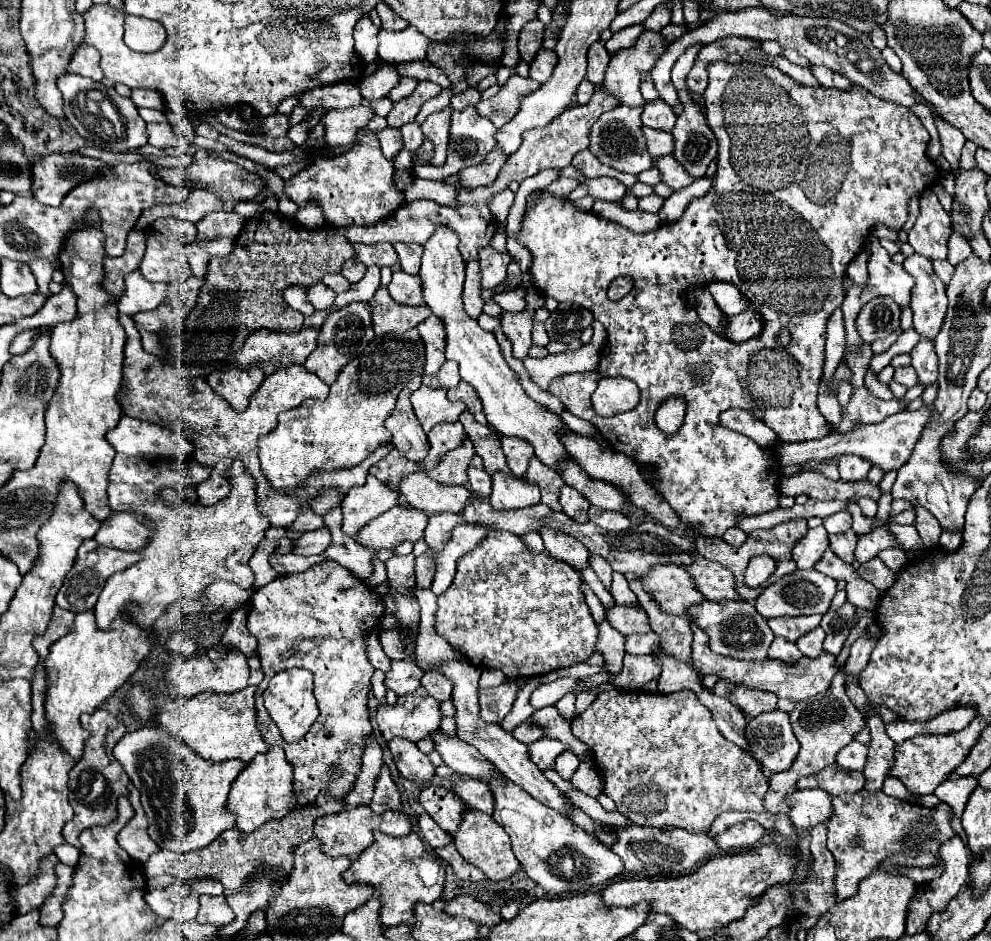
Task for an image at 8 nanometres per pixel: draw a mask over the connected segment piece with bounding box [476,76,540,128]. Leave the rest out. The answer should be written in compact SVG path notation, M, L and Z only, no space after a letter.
M510 76L508 82L500 88L500 92L490 100L480 100L476 104L476 110L480 116L488 118L496 128L502 128L516 116L516 112L520 110L522 98L532 94L538 88L540 84L530 78Z

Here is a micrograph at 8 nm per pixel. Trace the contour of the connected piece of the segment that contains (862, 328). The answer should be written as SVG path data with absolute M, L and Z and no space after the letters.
M874 298L862 308L856 324L864 342L886 338L900 326L900 308L890 298Z

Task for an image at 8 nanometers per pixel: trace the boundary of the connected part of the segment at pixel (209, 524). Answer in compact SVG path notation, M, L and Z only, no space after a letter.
M116 454L108 474L108 506L114 512L134 512L144 516L146 526L154 536L150 538L150 544L140 550L140 562L106 580L94 606L98 628L110 628L110 622L120 612L130 614L142 628L150 628L170 604L176 604L182 598L198 598L202 590L216 580L230 580L240 588L252 590L254 574L248 560L270 528L270 522L256 506L256 480L246 466L240 460L232 462L224 472L224 478L230 482L230 492L214 506L202 506L200 502L190 504L186 500L180 506L168 508L162 496L158 496L162 488L174 488L184 498L182 492L186 488L198 486L208 480L210 474L212 468L200 466L192 458L176 460Z

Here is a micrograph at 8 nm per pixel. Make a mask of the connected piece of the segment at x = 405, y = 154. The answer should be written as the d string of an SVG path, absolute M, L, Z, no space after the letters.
M402 148L394 158L394 166L396 170L412 170L412 154L406 148Z

